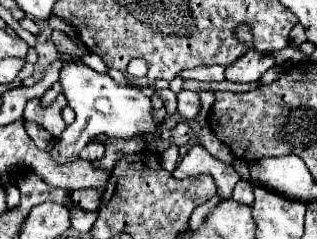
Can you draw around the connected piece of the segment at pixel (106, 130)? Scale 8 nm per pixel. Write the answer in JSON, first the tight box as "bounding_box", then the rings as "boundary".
{"bounding_box":[50,61,158,165],"boundary":[[[64,61],[62,63],[60,85],[62,85],[64,97],[68,99],[68,105],[76,113],[76,121],[64,129],[64,133],[56,139],[54,149],[50,151],[52,159],[58,165],[76,161],[80,151],[84,149],[84,145],[94,135],[108,135],[108,137],[122,137],[122,139],[128,139],[128,137],[146,139],[158,127],[158,123],[152,121],[150,97],[142,95],[136,87],[116,83],[110,75],[98,73],[82,61]]]}

